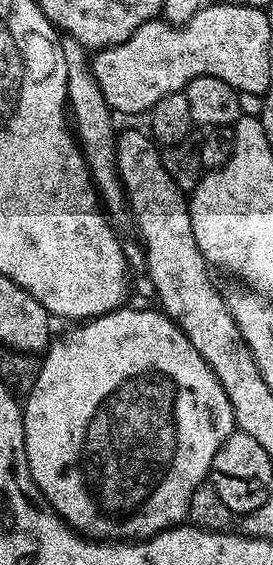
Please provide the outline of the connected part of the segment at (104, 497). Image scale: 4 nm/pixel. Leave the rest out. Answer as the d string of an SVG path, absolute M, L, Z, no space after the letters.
M115 309L103 317L96 317L85 322L83 329L75 331L63 341L55 340L44 354L38 370L38 378L32 391L25 394L22 409L22 426L24 427L24 461L30 468L30 477L42 497L51 505L53 512L73 530L75 534L98 543L126 543L131 539L151 539L166 529L173 529L188 517L188 503L192 491L209 478L210 464L219 445L235 432L234 413L218 381L210 369L200 359L182 330L162 311L153 313L150 309Z

